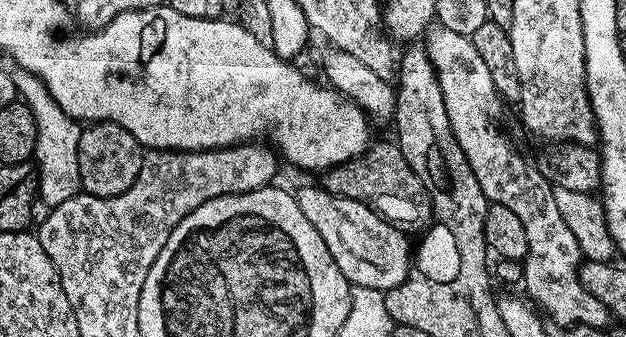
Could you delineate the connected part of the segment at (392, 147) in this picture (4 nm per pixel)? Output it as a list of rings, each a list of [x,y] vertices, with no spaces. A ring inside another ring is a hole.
[[[373,141],[364,153],[351,158],[349,162],[343,162],[341,166],[333,166],[323,178],[324,189],[343,198],[366,203],[375,214],[382,215],[393,226],[424,228],[433,221],[432,196],[428,187],[424,185],[424,179],[414,172],[414,168],[406,164],[406,156],[402,156],[395,141]]]

